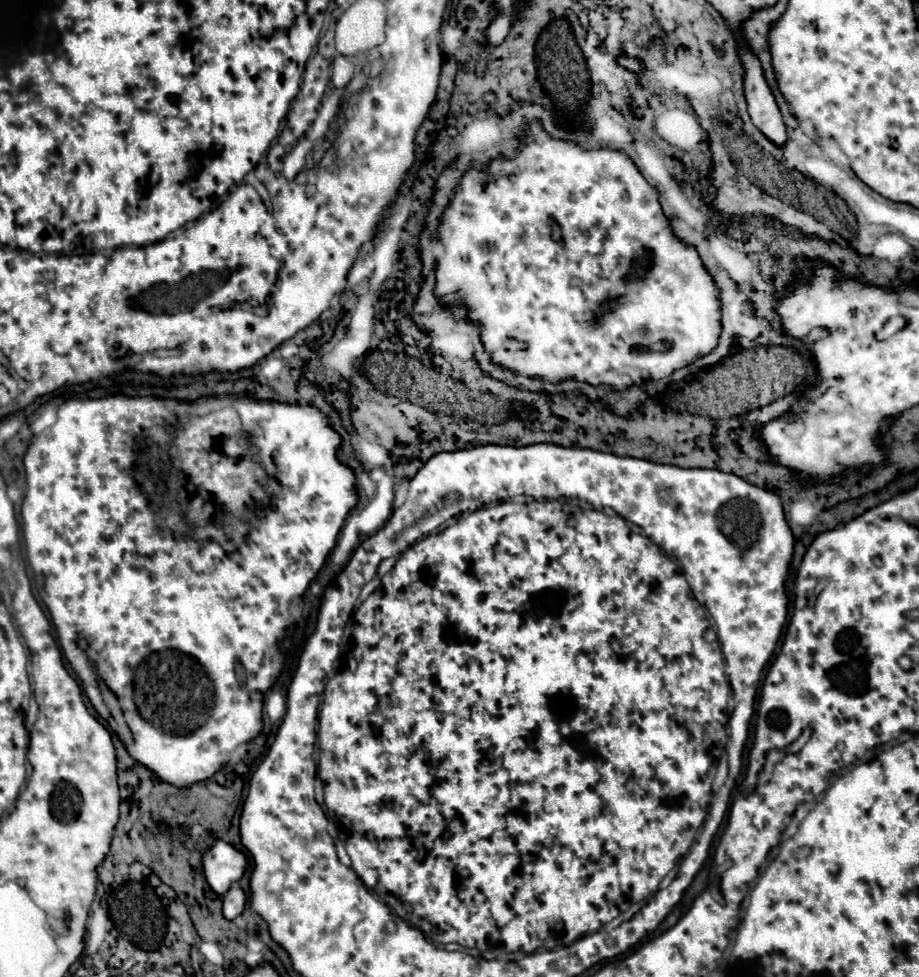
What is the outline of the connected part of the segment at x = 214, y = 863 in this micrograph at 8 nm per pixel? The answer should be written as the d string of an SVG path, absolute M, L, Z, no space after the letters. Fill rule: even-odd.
M217 840L203 856L205 878L213 892L219 896L223 896L233 884L243 878L247 866L247 856L223 840Z

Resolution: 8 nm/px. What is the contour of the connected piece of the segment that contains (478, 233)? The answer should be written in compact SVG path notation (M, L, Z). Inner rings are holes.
M531 124L525 146L515 160L497 158L489 164L489 170L471 170L463 176L463 182L455 190L455 198L443 214L439 242L443 242L445 246L445 256L437 262L437 298L447 306L465 304L471 310L469 318L481 324L481 342L491 352L493 362L521 374L543 376L549 382L577 378L589 384L611 384L623 390L631 384L639 384L643 378L669 376L673 370L687 366L699 356L711 352L719 340L719 300L713 278L703 268L695 248L681 244L673 236L669 220L663 216L663 210L659 206L657 190L647 184L647 180L639 174L635 164L623 152L607 148L581 150L577 144L549 138L539 124Z

